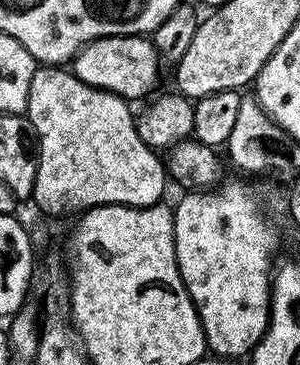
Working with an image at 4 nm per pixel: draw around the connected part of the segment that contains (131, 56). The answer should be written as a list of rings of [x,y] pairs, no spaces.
[[[149,36],[141,37],[101,37],[90,41],[74,56],[72,72],[84,84],[93,88],[115,93],[134,103],[137,97],[149,98],[155,92],[160,62],[153,40]]]

